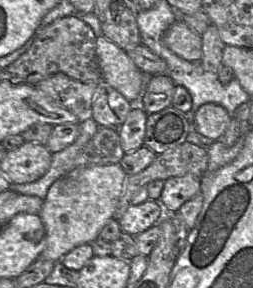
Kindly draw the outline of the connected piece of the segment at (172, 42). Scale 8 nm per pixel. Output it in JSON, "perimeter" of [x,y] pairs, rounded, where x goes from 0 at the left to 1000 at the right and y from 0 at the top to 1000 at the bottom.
{"perimeter":[[[692,73],[644,122],[648,153],[708,198],[791,215],[798,201],[798,128],[723,73]]]}

